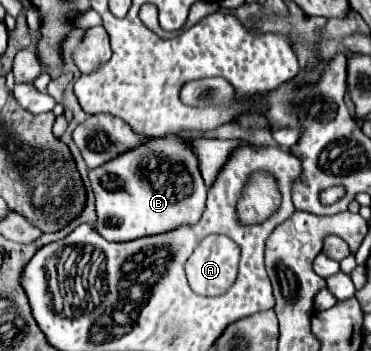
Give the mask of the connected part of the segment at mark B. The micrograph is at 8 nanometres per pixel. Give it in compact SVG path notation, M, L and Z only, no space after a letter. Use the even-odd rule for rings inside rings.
M162 136L154 142L90 170L96 194L96 230L110 242L128 242L164 234L200 220L206 206L206 186L182 136Z

